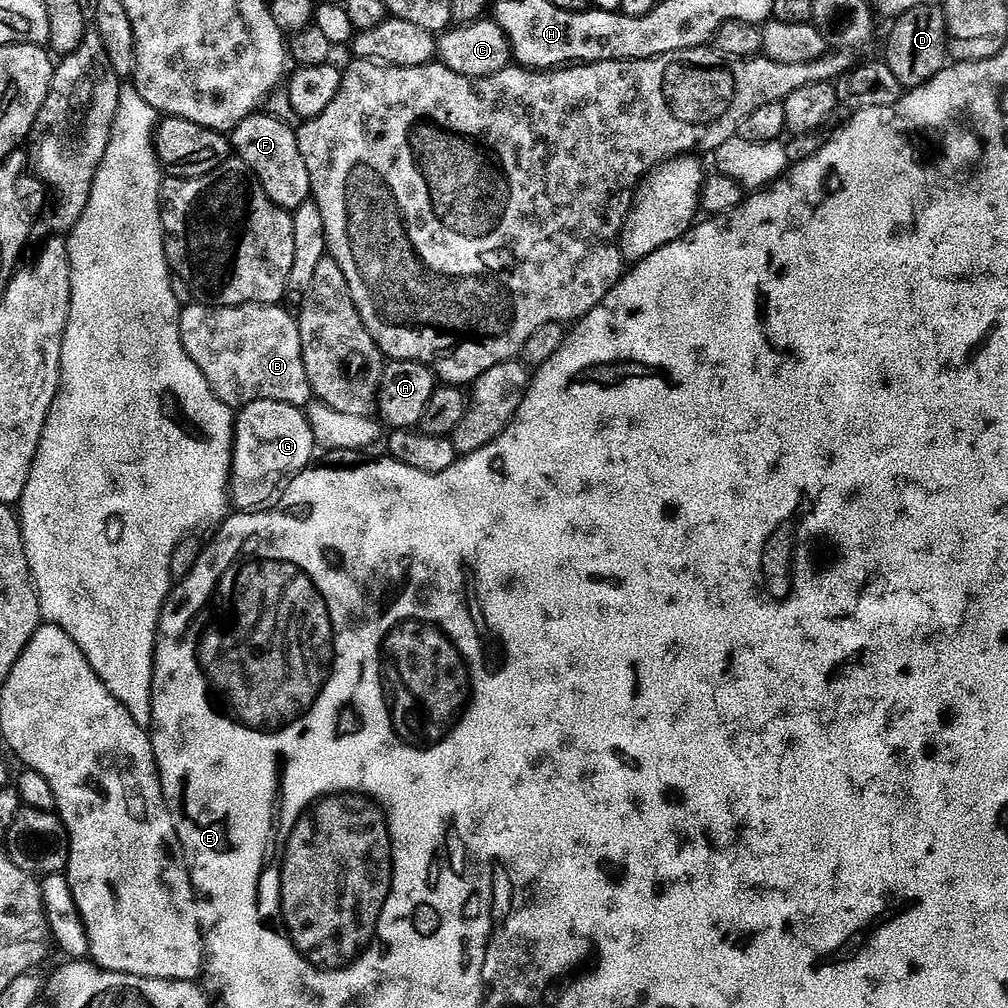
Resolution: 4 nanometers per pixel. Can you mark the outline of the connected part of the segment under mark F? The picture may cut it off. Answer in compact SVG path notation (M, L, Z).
M253 114L248 116L240 124L236 125L230 133L230 143L235 155L240 155L239 163L247 168L255 176L256 181L266 190L268 197L285 210L301 208L311 197L312 183L310 182L310 170L306 170L306 162L302 162L302 150L298 150L298 138L296 128L293 125L283 124L276 116L260 116Z

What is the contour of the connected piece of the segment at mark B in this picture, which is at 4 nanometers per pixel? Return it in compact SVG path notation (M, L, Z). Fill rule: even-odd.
M192 302L180 313L180 337L182 338L182 346L186 350L186 354L190 354L190 358L198 366L198 370L202 370L202 374L206 378L206 382L210 382L210 390L214 390L214 394L218 394L218 398L229 408L240 410L245 405L258 402L259 400L273 400L274 402L288 403L292 407L307 409L310 401L313 399L312 387L306 378L306 366L302 358L302 338L300 337L300 326L295 315L292 316L284 309L284 306L275 304L243 304L237 308L214 308L210 304L202 304Z

